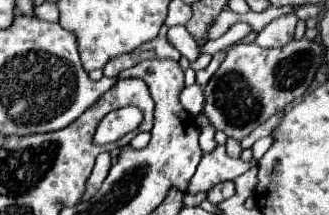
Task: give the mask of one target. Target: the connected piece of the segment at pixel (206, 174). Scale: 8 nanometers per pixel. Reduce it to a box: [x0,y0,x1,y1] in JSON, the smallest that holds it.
[186,145,256,193]

